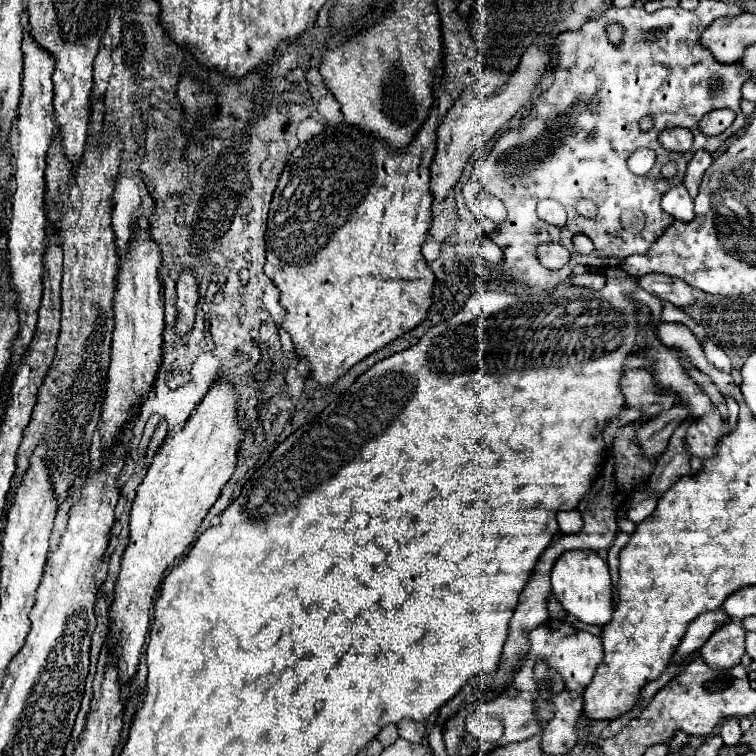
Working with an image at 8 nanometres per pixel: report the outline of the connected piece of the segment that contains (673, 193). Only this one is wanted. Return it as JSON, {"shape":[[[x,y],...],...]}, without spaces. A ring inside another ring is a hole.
{"shape":[[[674,184],[674,188],[670,188],[664,194],[662,208],[674,220],[682,220],[682,222],[694,220],[694,200],[690,198],[688,190],[684,188],[684,184]]]}

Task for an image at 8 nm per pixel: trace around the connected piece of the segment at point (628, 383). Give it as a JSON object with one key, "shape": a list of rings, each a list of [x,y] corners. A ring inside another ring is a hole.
{"shape":[[[634,368],[626,370],[620,382],[622,394],[626,396],[626,406],[636,408],[642,414],[660,414],[670,410],[668,406],[676,404],[676,396],[668,396],[668,392],[660,392],[656,384],[652,384],[652,372],[648,368]],[[666,406],[666,408],[656,408]]]}

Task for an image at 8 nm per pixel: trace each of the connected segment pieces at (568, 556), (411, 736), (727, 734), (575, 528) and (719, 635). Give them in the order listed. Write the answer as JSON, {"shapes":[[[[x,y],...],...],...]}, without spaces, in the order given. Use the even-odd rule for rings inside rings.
{"shapes":[[[[568,550],[552,568],[552,592],[564,610],[586,624],[604,626],[612,616],[612,582],[608,564],[592,550]]],[[[400,720],[400,738],[410,740],[410,742],[422,742],[422,736],[426,732],[426,722],[414,722],[414,720]]],[[[726,718],[722,722],[722,730],[720,730],[720,736],[724,740],[726,746],[736,746],[742,738],[742,730],[740,730],[740,724],[736,718]]],[[[570,510],[570,512],[558,512],[556,516],[560,532],[562,534],[576,534],[582,528],[582,516],[578,510]]],[[[738,622],[720,626],[700,648],[702,660],[712,668],[732,668],[740,664],[740,658],[744,656],[744,636],[746,630]]]]}

